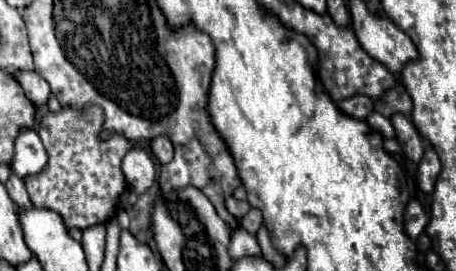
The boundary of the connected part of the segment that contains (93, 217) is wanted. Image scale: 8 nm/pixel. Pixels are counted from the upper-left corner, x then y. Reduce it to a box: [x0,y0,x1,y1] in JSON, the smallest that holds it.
[25,106,131,230]

